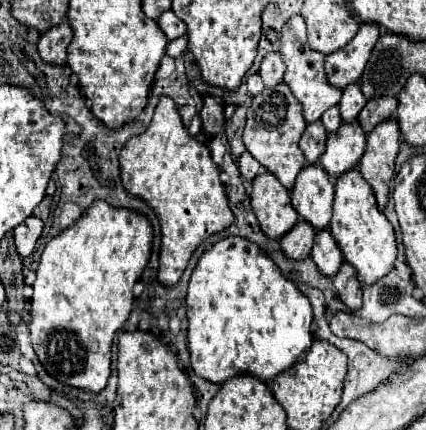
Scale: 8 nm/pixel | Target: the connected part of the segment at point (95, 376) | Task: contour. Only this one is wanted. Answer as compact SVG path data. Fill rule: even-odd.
M95 201L87 211L83 211L75 225L61 231L45 245L37 267L37 279L33 283L33 319L29 331L37 359L59 383L91 393L99 393L107 385L111 375L111 343L133 311L133 285L149 261L151 239L153 231L147 217L129 209L111 207L105 201Z

